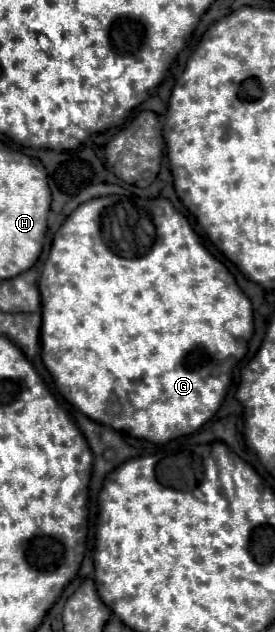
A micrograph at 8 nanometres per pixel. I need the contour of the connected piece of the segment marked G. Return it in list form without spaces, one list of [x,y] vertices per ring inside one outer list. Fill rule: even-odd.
[[[105,196],[79,204],[71,212],[71,216],[61,224],[61,228],[53,238],[49,258],[39,278],[39,292],[43,309],[41,358],[47,370],[51,372],[63,398],[91,420],[111,426],[119,432],[127,432],[135,438],[149,440],[153,444],[165,444],[173,438],[193,434],[207,420],[211,420],[211,414],[219,410],[225,398],[227,384],[231,380],[231,370],[245,356],[247,342],[253,336],[253,308],[249,298],[239,290],[229,270],[213,254],[205,250],[200,237],[195,234],[187,218],[181,212],[177,212],[167,198],[143,200],[143,198],[127,198],[127,196]]]

